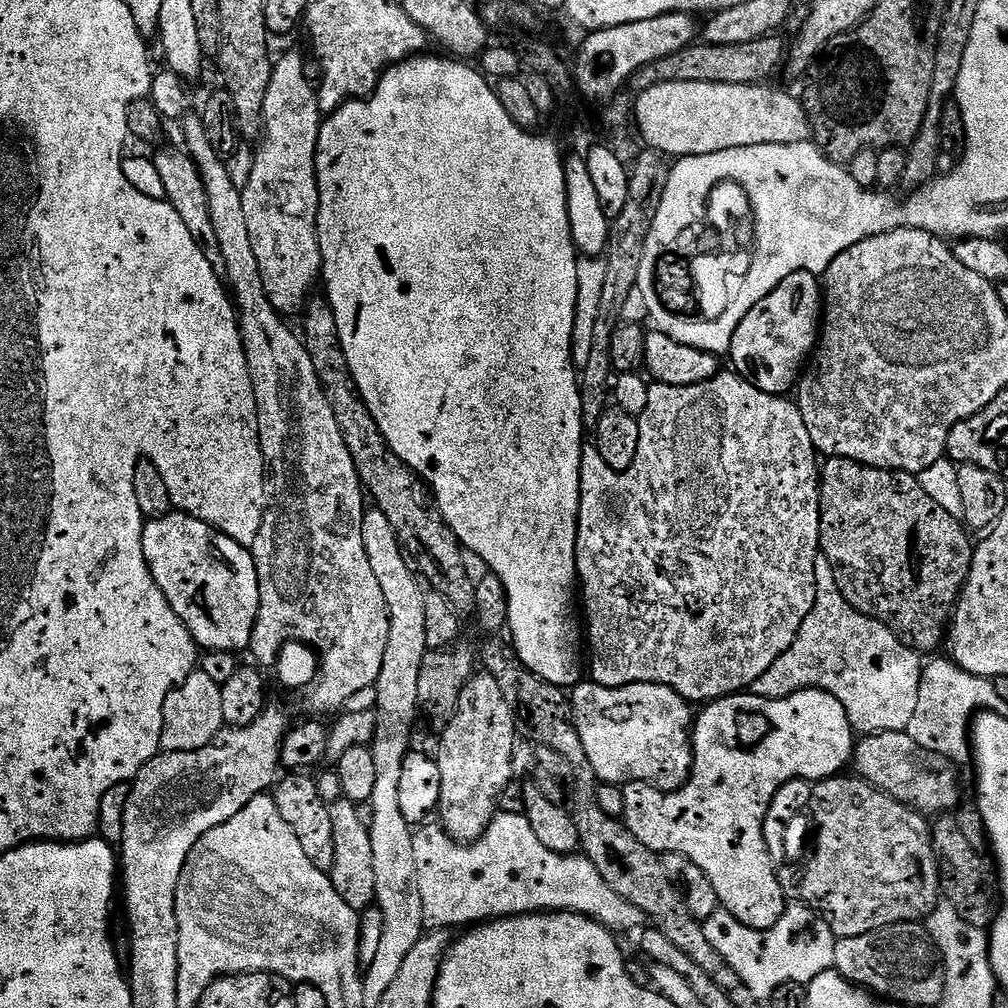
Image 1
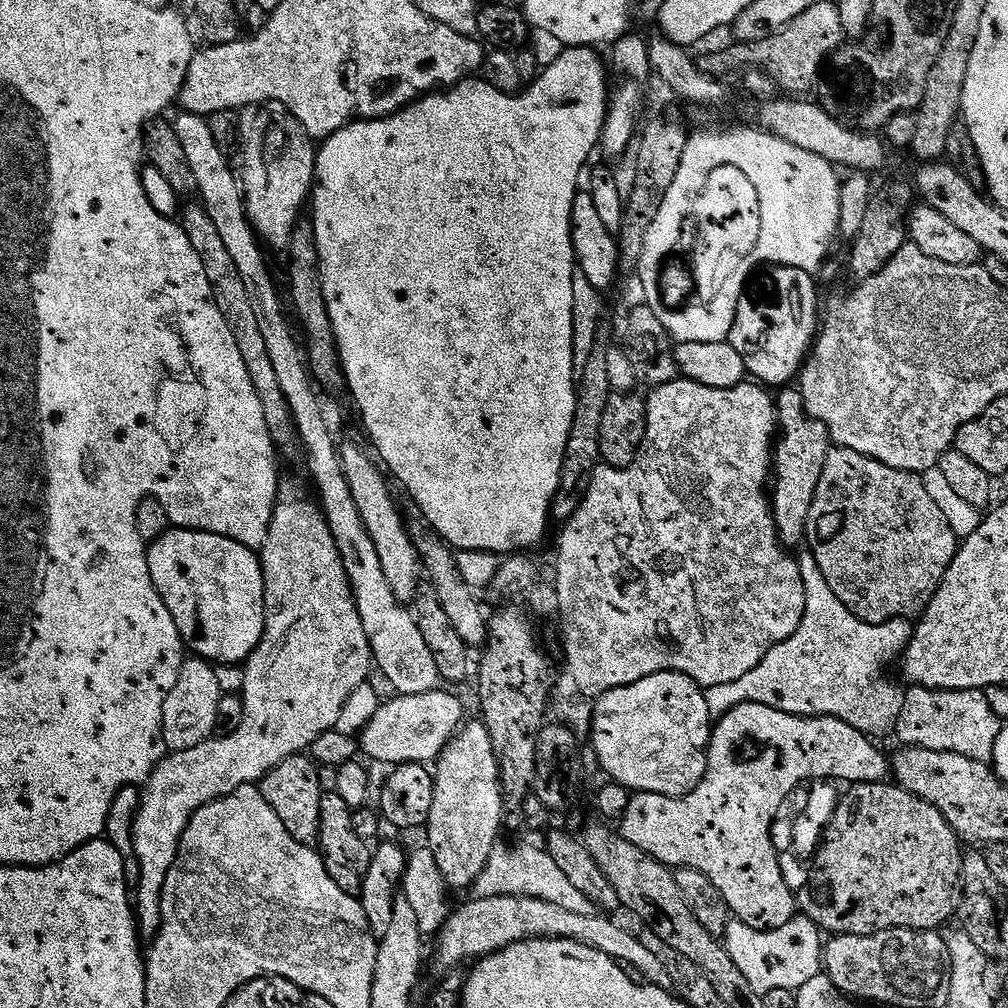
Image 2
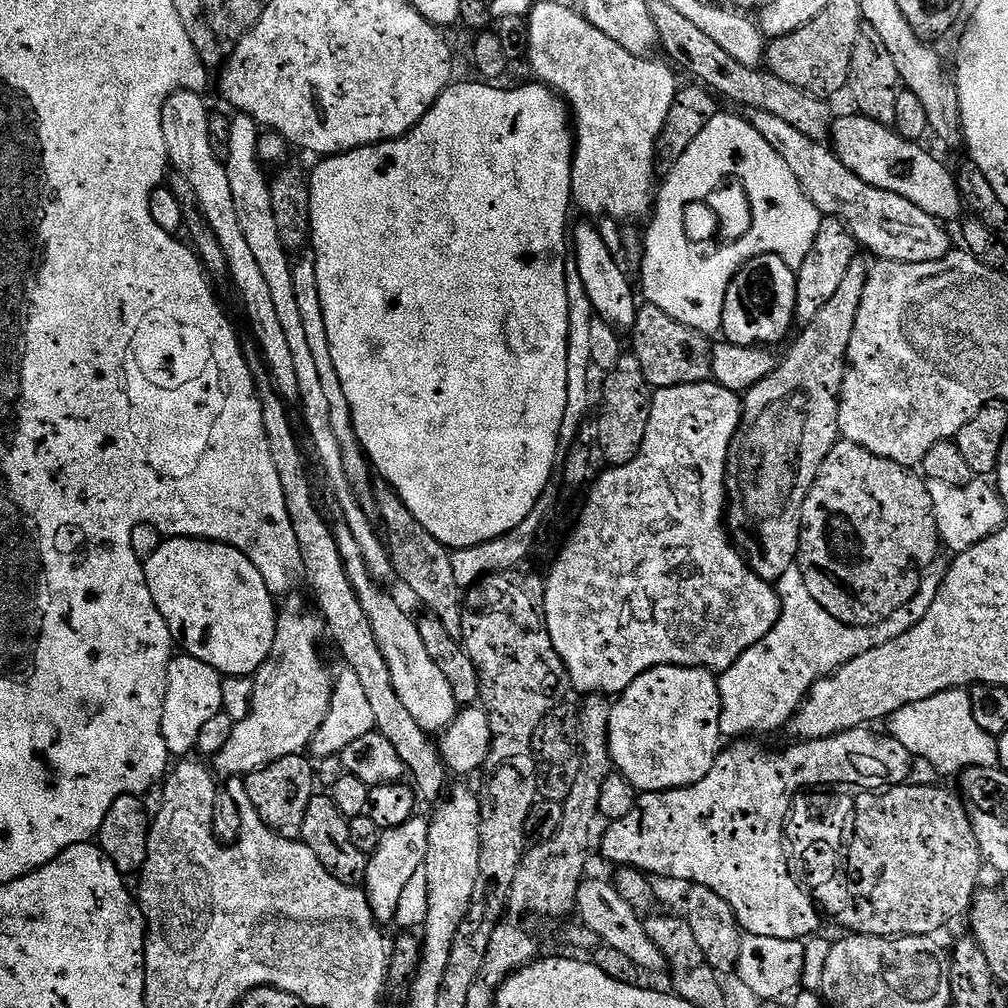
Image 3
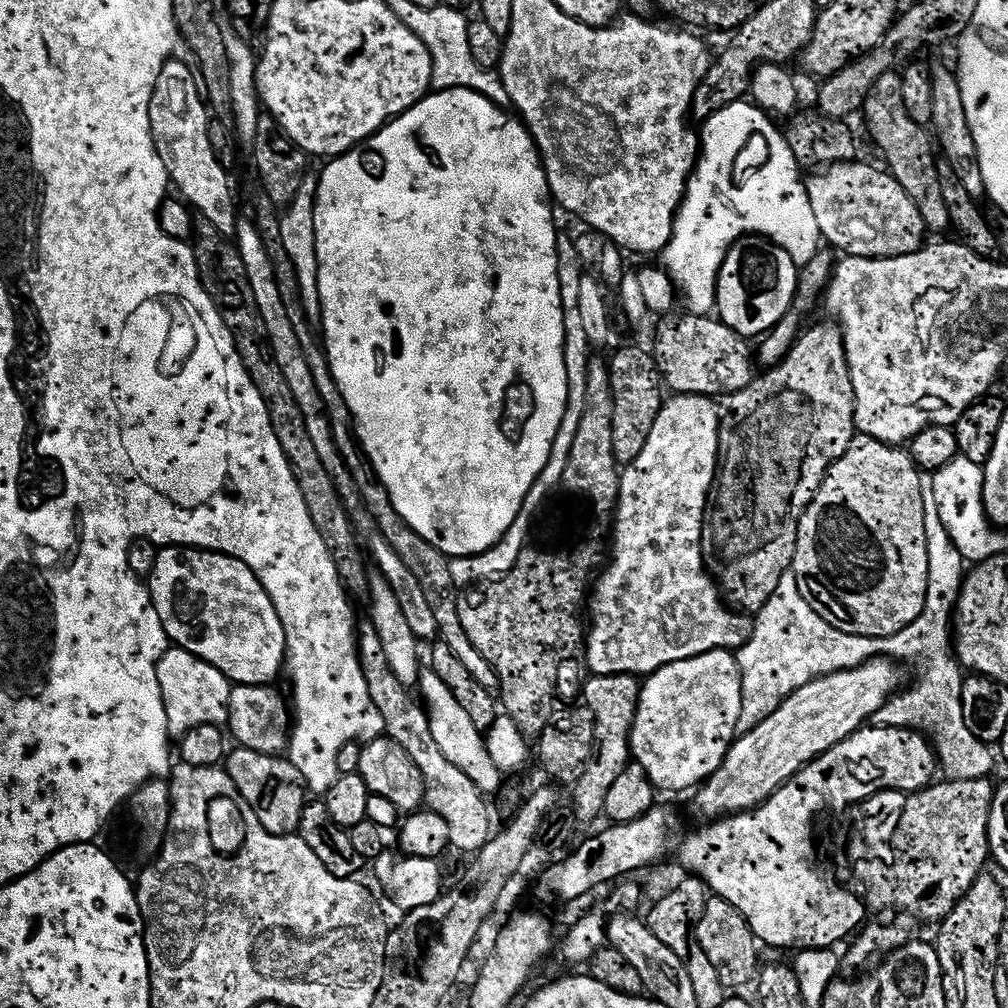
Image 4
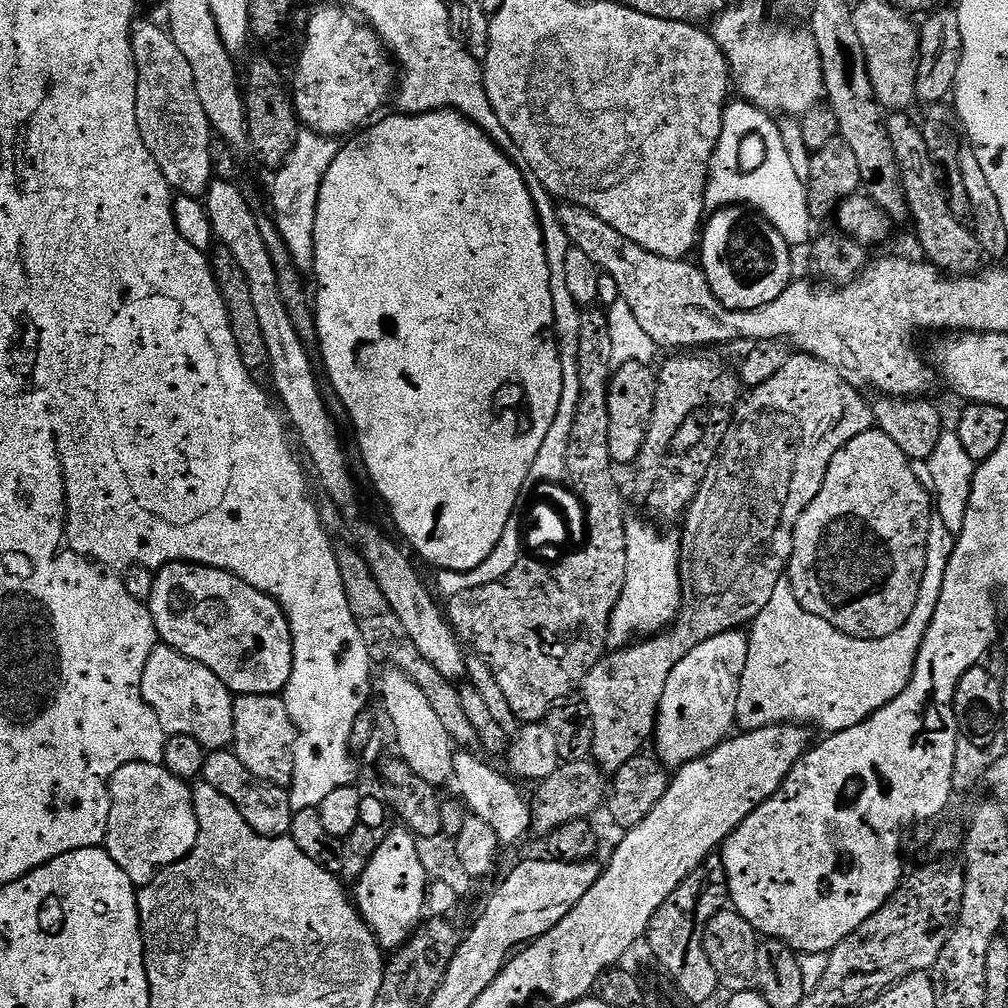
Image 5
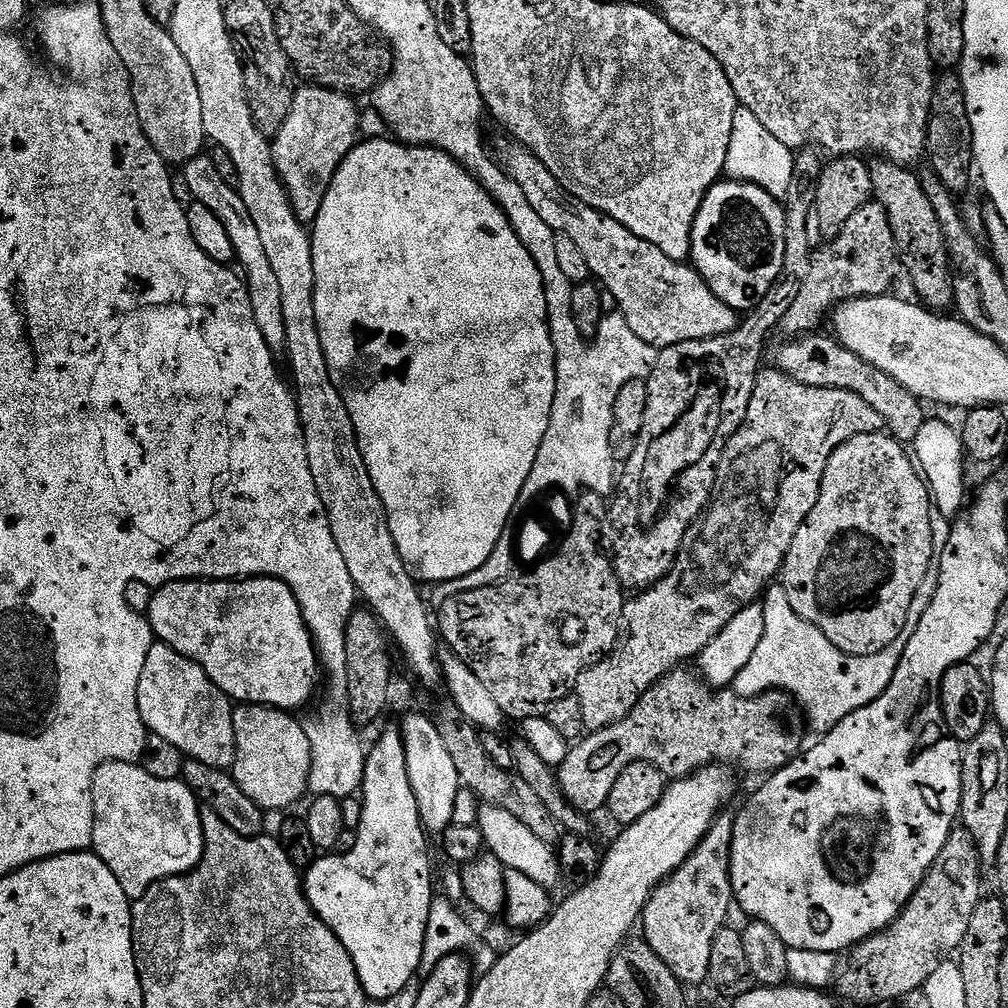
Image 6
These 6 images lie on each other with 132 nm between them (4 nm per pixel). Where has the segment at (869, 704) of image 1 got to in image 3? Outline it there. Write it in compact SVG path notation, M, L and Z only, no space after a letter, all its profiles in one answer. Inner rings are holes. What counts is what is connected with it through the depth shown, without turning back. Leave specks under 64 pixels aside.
M937 558L925 570L914 599L906 602L902 610L874 628L855 628L853 624L838 622L838 618L814 602L814 594L810 594L799 566L786 570L778 581L780 620L774 630L770 630L762 642L750 646L734 666L719 673L721 733L725 737L732 736L728 738L748 738L756 734L752 732L776 732L783 724L785 727L816 681L831 676L846 662L866 654L866 650L874 650L922 622L942 586L945 571L945 561Z

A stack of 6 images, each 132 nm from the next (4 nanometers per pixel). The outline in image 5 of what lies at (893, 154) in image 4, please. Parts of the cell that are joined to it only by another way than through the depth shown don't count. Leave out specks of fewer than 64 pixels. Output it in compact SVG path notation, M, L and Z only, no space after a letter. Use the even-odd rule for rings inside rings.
M892 114L887 117L887 121L890 142L894 142L894 158L898 158L898 166L902 174L902 186L907 196L910 224L916 227L916 236L920 239L920 248L928 255L925 256L927 263L932 264L949 276L971 276L979 273L981 271L980 260L982 261L982 253L980 244L976 240L976 233L967 223L954 218L954 214L948 205L945 181L937 169L935 160L932 158L932 151L926 146L926 138L921 125L917 121L915 124L908 117L908 114Z

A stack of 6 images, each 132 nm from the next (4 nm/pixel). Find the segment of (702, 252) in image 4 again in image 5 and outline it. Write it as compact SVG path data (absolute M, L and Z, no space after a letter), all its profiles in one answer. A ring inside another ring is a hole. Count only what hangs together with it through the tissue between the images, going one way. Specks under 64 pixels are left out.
M747 102L739 103L729 103L724 109L722 134L708 167L705 209L747 206L770 221L790 246L807 245L814 236L814 221L808 209L808 189L798 182L794 174L779 123L762 109Z

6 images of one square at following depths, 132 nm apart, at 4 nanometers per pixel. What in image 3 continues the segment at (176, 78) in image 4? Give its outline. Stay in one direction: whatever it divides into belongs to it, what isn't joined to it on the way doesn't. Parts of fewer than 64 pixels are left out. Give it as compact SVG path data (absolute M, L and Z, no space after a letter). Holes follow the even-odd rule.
M181 90L175 92L162 110L162 130L168 147L168 158L171 167L179 175L190 178L190 186L198 193L198 202L210 222L214 226L214 234L218 234L218 242L222 242L222 252L226 254L228 263L227 275L232 276L236 288L240 291L240 300L244 303L244 312L248 315L248 324L252 327L254 342L260 349L261 356L268 364L268 372L272 375L272 383L285 401L299 401L297 371L294 370L294 357L274 306L270 286L254 253L242 235L242 225L238 222L238 213L234 211L234 198L230 194L230 178L226 178L224 161L219 160L210 150L210 130L208 118L210 108L204 105L205 97L198 92Z

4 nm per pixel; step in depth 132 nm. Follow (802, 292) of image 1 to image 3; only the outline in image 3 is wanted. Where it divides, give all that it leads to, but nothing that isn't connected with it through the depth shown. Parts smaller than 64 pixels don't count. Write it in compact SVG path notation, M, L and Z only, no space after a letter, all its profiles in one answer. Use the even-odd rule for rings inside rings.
M773 252L746 261L736 271L724 299L720 323L723 339L743 348L773 346L791 330L795 320L796 274L792 265Z

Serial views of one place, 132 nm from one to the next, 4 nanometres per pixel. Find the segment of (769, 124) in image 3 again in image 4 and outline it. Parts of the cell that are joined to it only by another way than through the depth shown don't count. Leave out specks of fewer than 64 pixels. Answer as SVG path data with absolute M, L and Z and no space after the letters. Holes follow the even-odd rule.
M837 162L827 165L823 170L807 177L806 187L810 206L814 206L814 218L818 218L818 230L825 241L833 244L831 247L844 256L865 256L866 258L890 258L891 256L905 256L925 247L926 229L922 216L918 214L918 206L898 186L891 172L883 167L871 168L861 162Z

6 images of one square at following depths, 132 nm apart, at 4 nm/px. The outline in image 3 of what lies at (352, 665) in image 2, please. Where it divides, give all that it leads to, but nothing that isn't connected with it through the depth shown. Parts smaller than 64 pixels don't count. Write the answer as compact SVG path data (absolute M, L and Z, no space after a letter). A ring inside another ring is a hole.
M291 596L287 597L289 600L282 604L282 611L277 615L276 641L268 660L254 674L256 685L250 714L246 714L244 720L236 721L236 729L232 732L230 742L226 742L226 746L222 746L222 750L214 758L217 768L215 771L225 772L225 777L240 778L287 756L303 753L311 745L314 734L318 734L318 730L324 725L326 714L332 705L334 672L324 665L324 660L320 657L320 648L316 645L326 636L323 619L315 611L304 612L302 597Z

